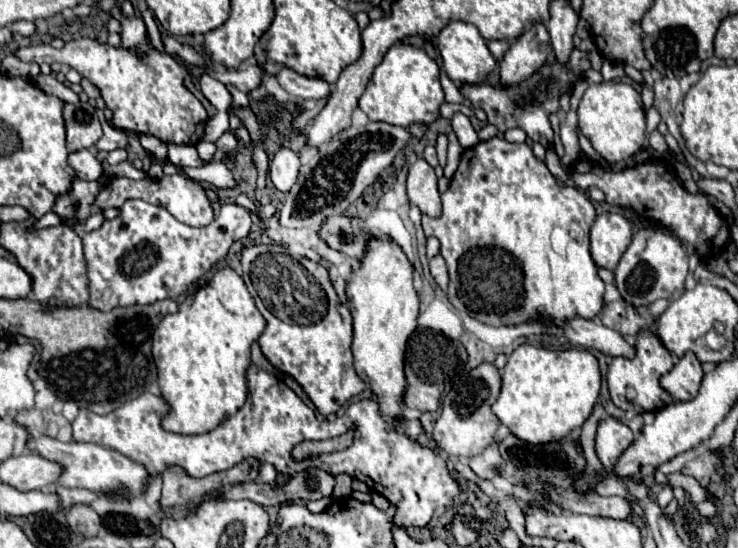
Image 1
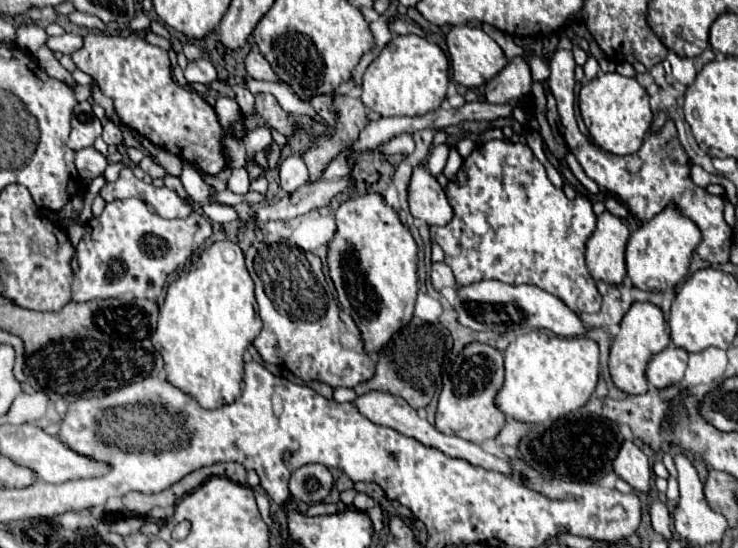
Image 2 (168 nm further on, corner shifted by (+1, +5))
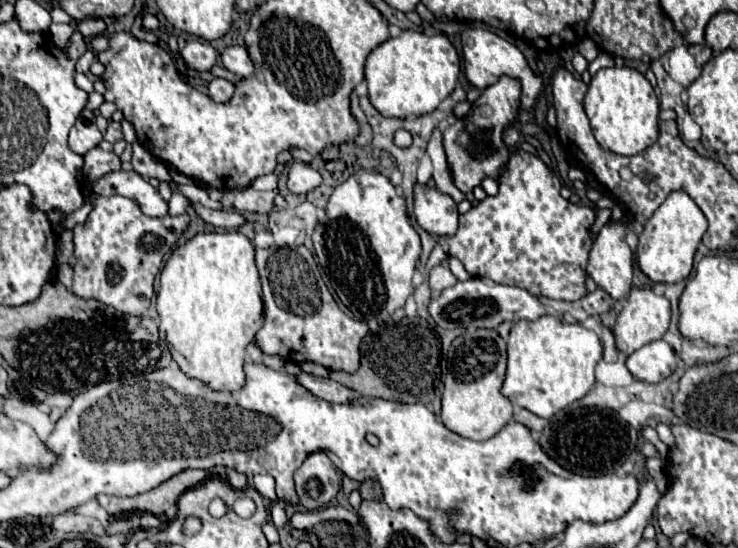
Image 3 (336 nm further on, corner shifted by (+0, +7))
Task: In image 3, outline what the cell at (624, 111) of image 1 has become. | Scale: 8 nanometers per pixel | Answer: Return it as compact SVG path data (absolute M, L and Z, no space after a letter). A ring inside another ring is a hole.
M630 67L600 69L590 85L584 99L584 109L590 119L596 141L602 149L618 155L638 155L650 147L658 137L658 97L648 79Z

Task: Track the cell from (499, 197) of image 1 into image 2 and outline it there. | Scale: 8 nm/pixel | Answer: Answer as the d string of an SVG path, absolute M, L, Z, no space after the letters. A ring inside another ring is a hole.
M497 139L479 143L475 151L463 161L457 181L449 183L445 191L449 203L455 209L455 217L445 227L429 229L431 239L445 251L445 263L451 267L457 287L485 279L499 279L511 285L527 283L563 299L567 307L583 307L587 313L599 311L601 295L595 287L595 279L589 275L585 265L585 243L597 223L591 201L585 197L569 201L561 189L553 187L543 163L527 145L509 145Z

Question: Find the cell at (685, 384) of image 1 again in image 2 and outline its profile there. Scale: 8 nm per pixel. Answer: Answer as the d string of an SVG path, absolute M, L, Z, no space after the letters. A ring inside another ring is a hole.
M667 347L651 355L645 369L645 377L649 385L665 389L669 385L679 385L683 381L685 369L687 369L687 351L679 347Z

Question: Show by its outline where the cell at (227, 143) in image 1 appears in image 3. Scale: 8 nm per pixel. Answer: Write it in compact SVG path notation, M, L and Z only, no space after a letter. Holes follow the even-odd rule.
M214 79L208 83L208 95L216 101L216 103L228 103L230 97L234 93L234 85L226 79Z

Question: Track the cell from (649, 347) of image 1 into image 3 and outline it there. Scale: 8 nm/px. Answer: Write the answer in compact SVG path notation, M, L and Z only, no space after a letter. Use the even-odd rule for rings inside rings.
M632 289L624 309L618 313L616 325L612 329L614 337L616 337L616 349L628 357L634 351L638 351L640 347L644 347L650 341L662 339L662 335L668 331L668 323L670 323L670 303L666 297L656 295L652 289Z

